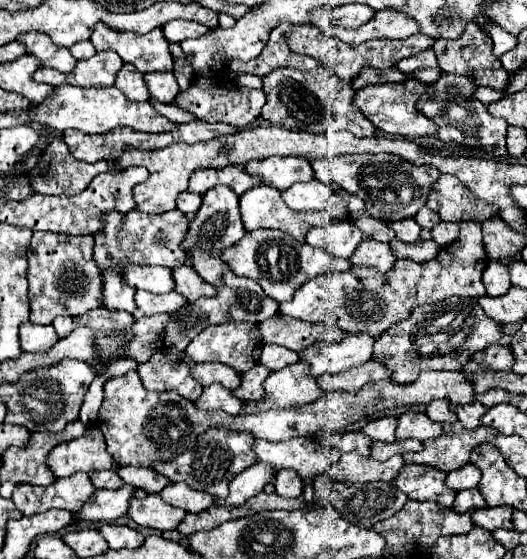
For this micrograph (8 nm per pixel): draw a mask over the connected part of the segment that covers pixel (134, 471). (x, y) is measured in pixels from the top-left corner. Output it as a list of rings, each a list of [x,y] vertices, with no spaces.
[[[125,466],[119,468],[119,476],[123,478],[125,484],[133,484],[135,488],[147,490],[149,494],[157,494],[161,492],[167,484],[171,484],[169,478],[165,478],[163,474],[151,470],[151,468],[135,468],[135,466]]]

